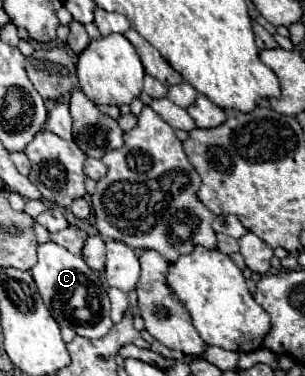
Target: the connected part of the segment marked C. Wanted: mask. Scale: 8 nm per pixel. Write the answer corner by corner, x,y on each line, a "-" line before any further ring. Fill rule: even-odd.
49,241
37,247
37,265
31,269
35,285
41,293
45,307
57,319
59,325
71,325
77,335
97,339
103,337
113,321
111,321
111,301
103,287
101,277
89,269
81,255
69,253
65,247
-
83,299
83,301
81,301

